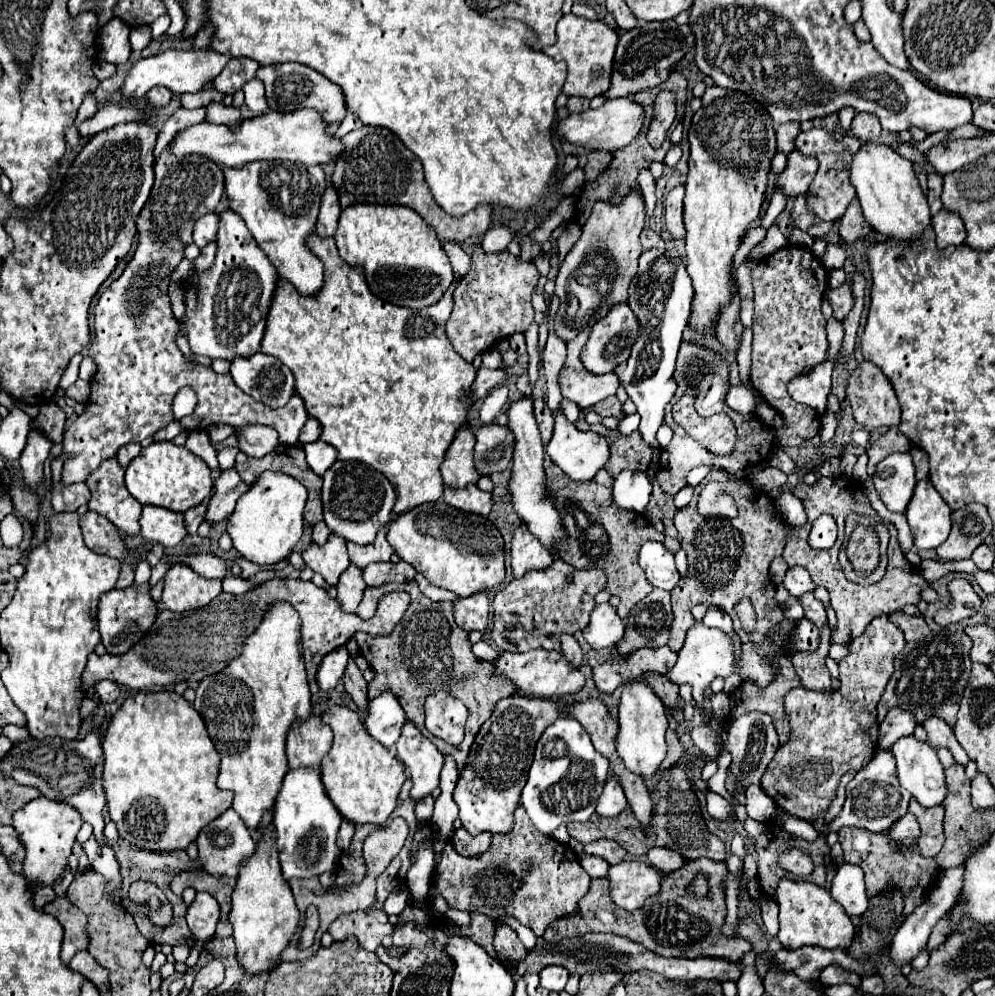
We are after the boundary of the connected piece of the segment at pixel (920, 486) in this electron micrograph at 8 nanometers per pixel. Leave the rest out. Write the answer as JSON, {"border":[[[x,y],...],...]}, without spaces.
{"border":[[[924,478],[916,484],[914,498],[906,510],[906,518],[918,550],[932,550],[940,546],[950,534],[950,506],[938,494],[934,484]]]}

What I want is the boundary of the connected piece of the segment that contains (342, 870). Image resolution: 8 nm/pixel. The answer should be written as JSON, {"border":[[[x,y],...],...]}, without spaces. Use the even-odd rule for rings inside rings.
{"border":[[[356,824],[354,838],[350,842],[350,848],[346,848],[340,856],[340,864],[336,870],[336,886],[350,886],[358,884],[366,872],[364,858],[362,858],[362,844],[370,832],[378,830],[374,824]]]}

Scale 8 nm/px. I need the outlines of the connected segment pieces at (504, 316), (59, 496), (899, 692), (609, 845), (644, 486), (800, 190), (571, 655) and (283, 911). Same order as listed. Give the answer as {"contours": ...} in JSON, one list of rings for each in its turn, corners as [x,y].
{"contours":[[[[476,248],[472,254],[470,272],[454,290],[454,310],[446,322],[446,332],[450,334],[458,354],[472,362],[478,352],[492,348],[494,342],[526,332],[526,328],[534,322],[530,298],[538,278],[540,272],[532,262],[520,262],[520,258],[512,256],[508,250],[500,254],[484,254],[482,248]]],[[[76,482],[76,484],[54,484],[52,486],[52,508],[56,512],[74,512],[78,506],[88,504],[90,500],[90,490],[86,482]]],[[[902,610],[892,612],[890,620],[904,632],[906,646],[896,658],[896,670],[878,702],[878,720],[882,722],[890,708],[902,708],[912,712],[918,724],[922,724],[930,716],[938,716],[954,726],[958,702],[964,694],[972,670],[970,638],[964,632],[936,634],[928,628],[924,616],[908,616]]],[[[598,840],[598,842],[590,842],[584,846],[586,854],[594,854],[604,858],[610,864],[618,864],[624,860],[626,850],[622,850],[622,846],[618,846],[618,842],[610,842],[610,840]]],[[[622,472],[614,480],[612,498],[620,508],[642,514],[650,502],[650,492],[652,492],[652,484],[646,474]]],[[[796,150],[788,156],[788,166],[776,178],[776,186],[780,186],[788,198],[804,194],[808,192],[810,182],[816,176],[816,170],[818,170],[818,160],[814,156],[806,156]]],[[[562,634],[562,654],[566,656],[566,660],[568,660],[574,668],[580,668],[580,664],[582,664],[582,650],[580,650],[578,642],[574,640],[574,636]]],[[[266,810],[260,822],[262,832],[260,840],[256,842],[256,852],[246,860],[246,866],[242,866],[242,874],[238,874],[238,882],[232,894],[230,924],[234,928],[232,936],[238,950],[236,958],[244,972],[250,976],[270,972],[280,964],[280,956],[300,924],[300,910],[296,908],[290,884],[282,878],[278,852],[274,846],[274,830],[270,830],[270,826],[272,814]]]]}

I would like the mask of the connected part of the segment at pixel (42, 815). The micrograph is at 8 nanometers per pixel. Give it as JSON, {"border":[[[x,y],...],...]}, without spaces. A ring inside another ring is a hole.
{"border":[[[44,796],[24,804],[20,810],[12,814],[12,826],[18,834],[18,840],[22,842],[26,850],[22,876],[28,884],[42,884],[42,886],[54,886],[56,880],[62,878],[62,874],[68,870],[68,858],[72,854],[72,844],[76,840],[76,834],[82,826],[80,814],[66,806],[64,802],[54,802]]]}

